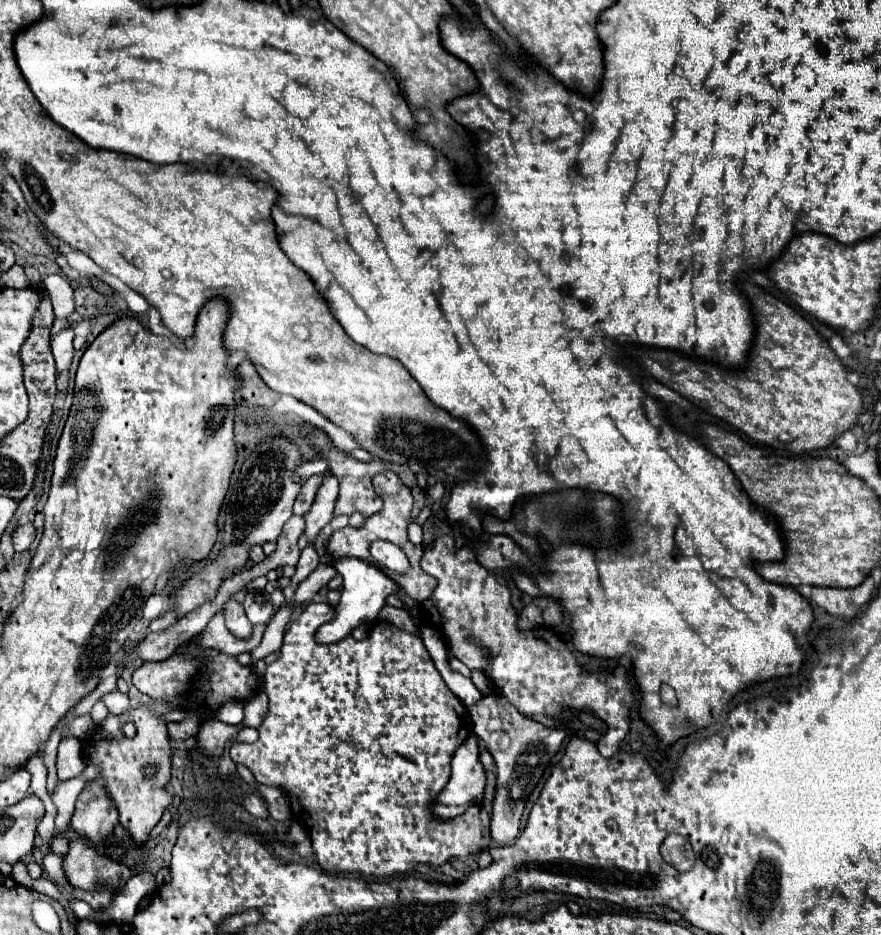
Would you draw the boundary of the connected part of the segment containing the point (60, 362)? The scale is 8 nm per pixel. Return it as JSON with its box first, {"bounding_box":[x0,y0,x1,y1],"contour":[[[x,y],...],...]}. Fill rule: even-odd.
{"bounding_box":[51,329,73,373],"contour":[[[63,329],[57,335],[53,335],[51,339],[51,349],[53,349],[53,357],[57,363],[57,371],[65,373],[71,365],[71,357],[73,357],[73,329]]]}

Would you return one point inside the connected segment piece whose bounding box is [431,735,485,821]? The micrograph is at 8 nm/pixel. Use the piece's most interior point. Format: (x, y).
(467, 783)

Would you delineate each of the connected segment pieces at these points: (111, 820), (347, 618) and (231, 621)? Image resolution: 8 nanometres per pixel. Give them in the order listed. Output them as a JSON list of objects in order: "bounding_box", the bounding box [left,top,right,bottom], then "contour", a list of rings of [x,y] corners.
[{"bounding_box":[71,779,119,843],"contour":[[[91,779],[77,797],[75,813],[71,819],[73,829],[93,843],[105,841],[113,827],[119,823],[119,813],[105,787]]]},{"bounding_box":[317,559,399,643],"contour":[[[337,559],[333,563],[333,567],[343,575],[343,593],[341,593],[341,601],[335,607],[335,619],[327,625],[323,625],[323,629],[319,629],[317,637],[323,643],[335,643],[339,639],[343,639],[345,635],[351,633],[351,629],[359,627],[361,623],[369,623],[375,621],[379,617],[379,611],[383,609],[385,601],[389,595],[399,593],[399,585],[395,581],[391,581],[381,569],[377,569],[375,565],[369,565],[367,561],[359,561],[359,559]]]},{"bounding_box":[223,599,253,639],"contour":[[[229,599],[229,601],[225,603],[223,615],[225,615],[225,625],[227,625],[227,629],[229,629],[235,637],[247,639],[247,637],[251,635],[253,625],[249,623],[249,619],[247,619],[247,615],[245,615],[245,611],[243,611],[243,605],[241,605],[239,601]]]}]

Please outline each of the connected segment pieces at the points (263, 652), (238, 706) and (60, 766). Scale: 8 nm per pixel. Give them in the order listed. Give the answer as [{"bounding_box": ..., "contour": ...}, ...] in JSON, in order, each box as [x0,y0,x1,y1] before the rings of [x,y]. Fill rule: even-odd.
[{"bounding_box":[251,605,293,665],"contour":[[[283,605],[283,607],[279,609],[279,613],[273,617],[273,621],[267,625],[261,645],[251,651],[251,655],[253,655],[253,665],[255,665],[255,661],[265,659],[269,653],[273,653],[273,651],[277,651],[277,649],[281,647],[281,637],[283,637],[283,633],[285,633],[285,625],[287,625],[289,619],[291,619],[291,613],[293,613],[293,609],[289,609],[289,607]]]},{"bounding_box":[217,703,243,725],"contour":[[[227,703],[217,711],[217,719],[229,723],[229,725],[239,725],[243,721],[243,703]]]},{"bounding_box":[57,739,85,781],"contour":[[[63,739],[57,753],[57,777],[58,781],[65,781],[79,777],[85,769],[83,759],[79,757],[79,739]]]}]

